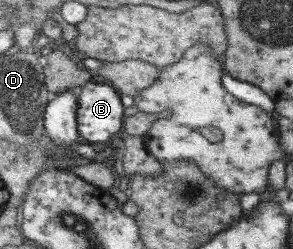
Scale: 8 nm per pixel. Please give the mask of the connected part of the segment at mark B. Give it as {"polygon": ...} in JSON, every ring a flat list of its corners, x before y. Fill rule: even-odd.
{"polygon":[[89,81,82,87,78,121,86,142,109,142,125,126,121,94,105,83]]}

